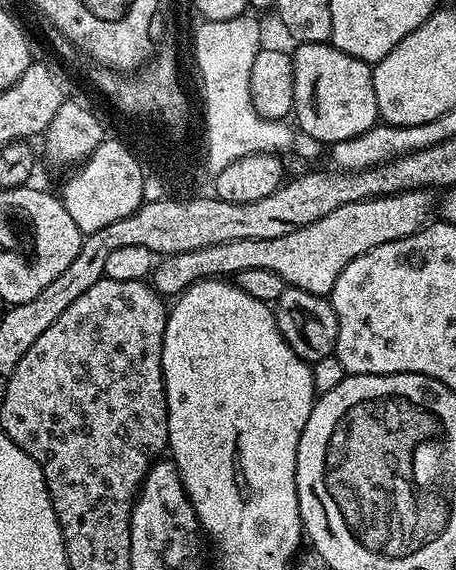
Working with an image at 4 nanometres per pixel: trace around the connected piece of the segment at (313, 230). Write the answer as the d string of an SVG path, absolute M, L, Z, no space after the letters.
M426 189L381 195L340 205L334 212L328 213L328 217L320 217L320 221L312 221L312 225L284 233L284 237L268 237L264 241L228 241L168 255L155 262L152 286L159 295L174 297L199 279L237 277L244 269L272 269L289 286L329 296L336 285L336 277L344 273L344 265L348 265L348 261L356 261L360 253L368 253L368 249L376 249L376 245L414 235L427 226L432 219L430 214L436 211L436 199L430 195L433 194Z

